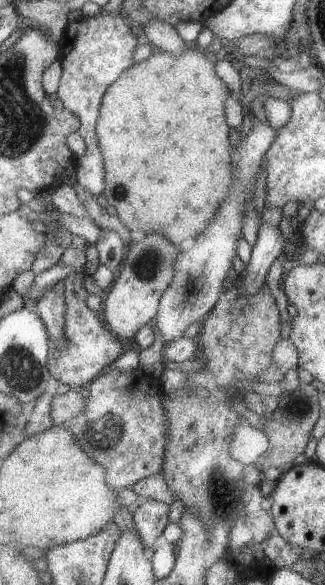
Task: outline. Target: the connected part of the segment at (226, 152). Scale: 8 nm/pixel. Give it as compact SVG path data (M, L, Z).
M191 46L182 55L174 55L167 51L158 50L149 58L136 62L128 68L109 87L102 100L98 120L98 137L100 147L106 162L106 199L117 210L119 220L135 235L160 232L167 235L176 245L191 244L198 236L206 231L210 222L218 215L222 202L227 198L232 181L234 180L234 158L231 149L231 126L225 116L225 100L230 95L228 84L219 76L216 69L217 61L195 46Z

